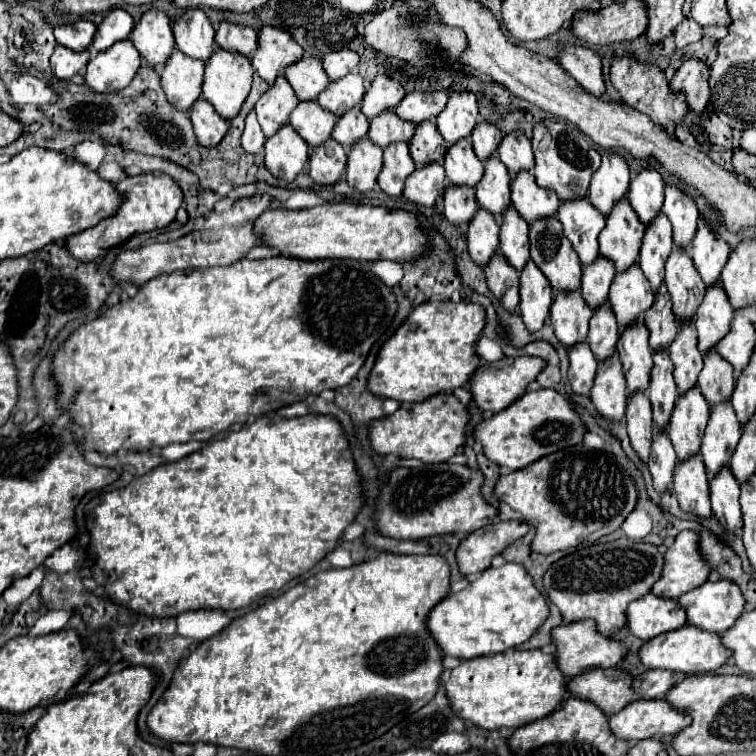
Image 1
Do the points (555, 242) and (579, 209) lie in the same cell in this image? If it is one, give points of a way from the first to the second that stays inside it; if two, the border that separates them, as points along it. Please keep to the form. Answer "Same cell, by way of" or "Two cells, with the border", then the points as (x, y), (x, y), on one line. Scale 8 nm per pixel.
Two cells, with the border (557, 217), (562, 223), (565, 237), (570, 241), (583, 267)

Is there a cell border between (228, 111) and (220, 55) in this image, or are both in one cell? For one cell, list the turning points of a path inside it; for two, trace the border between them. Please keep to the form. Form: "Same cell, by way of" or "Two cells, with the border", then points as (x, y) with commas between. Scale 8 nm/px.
Same cell, by way of (223, 83)

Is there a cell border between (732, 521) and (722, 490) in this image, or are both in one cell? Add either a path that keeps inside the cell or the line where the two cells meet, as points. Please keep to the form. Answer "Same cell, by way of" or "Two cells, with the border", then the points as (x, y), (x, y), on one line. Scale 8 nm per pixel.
Same cell, by way of (729, 506)

